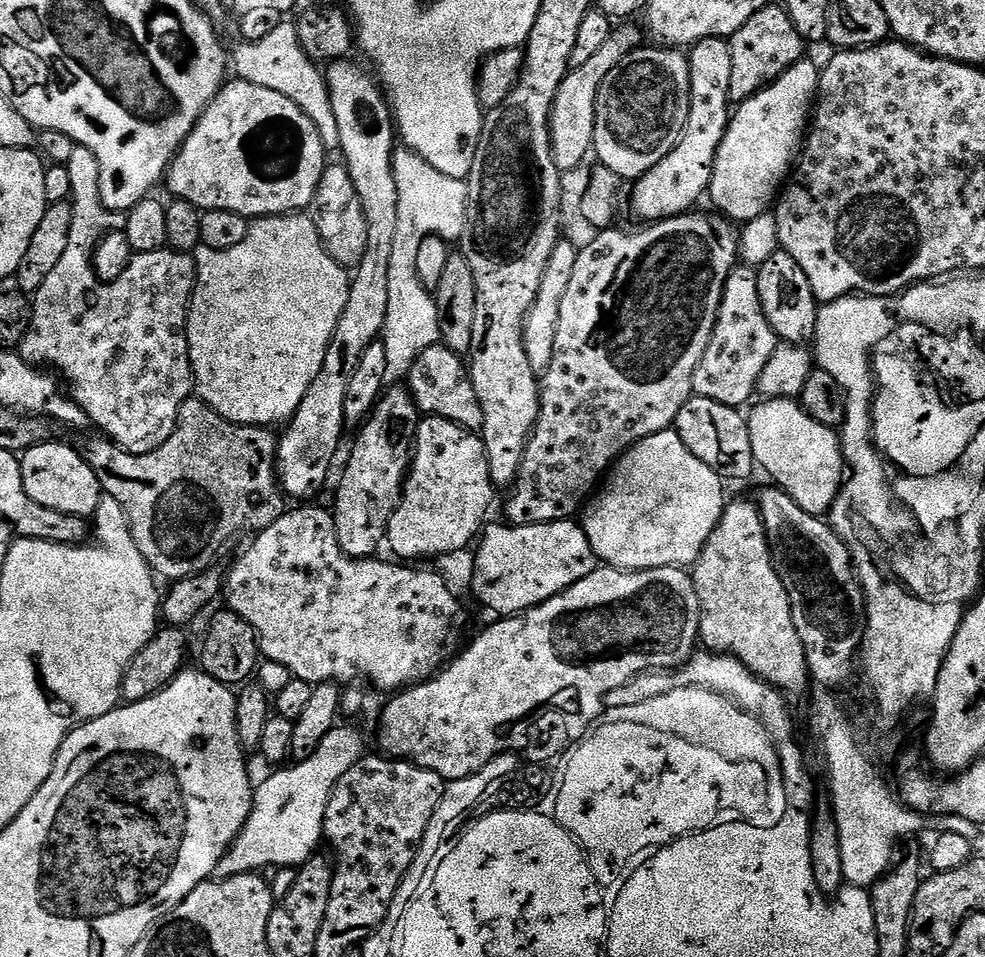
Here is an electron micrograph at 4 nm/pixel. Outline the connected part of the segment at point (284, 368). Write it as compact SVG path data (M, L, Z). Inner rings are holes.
M289 214L286 216L262 216L253 219L248 225L248 233L242 242L224 250L214 250L203 246L195 249L196 257L196 291L192 293L192 302L188 310L188 353L192 359L192 379L199 399L209 404L222 418L232 424L259 424L261 426L283 425L291 420L298 410L302 398L306 398L306 390L318 378L318 370L322 370L322 362L326 358L326 350L332 341L334 330L338 326L338 318L342 318L350 276L346 269L328 253L320 240L319 230L308 214Z

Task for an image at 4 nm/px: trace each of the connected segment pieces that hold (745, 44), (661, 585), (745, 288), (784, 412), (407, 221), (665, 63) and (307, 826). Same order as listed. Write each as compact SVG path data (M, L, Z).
M783 7L764 8L746 26L742 26L730 38L730 98L732 104L739 106L745 100L761 92L763 88L773 84L790 66L805 59L806 41L800 32L792 25Z
M600 566L586 578L574 582L574 586L570 586L562 594L542 602L536 608L519 612L516 616L505 616L495 622L497 624L490 625L464 653L461 651L439 674L397 691L389 699L393 700L385 706L384 713L380 716L380 729L376 732L376 740L380 743L381 748L379 751L385 757L417 764L420 768L438 773L446 782L452 782L452 780L464 782L471 778L475 772L483 772L486 764L495 756L504 753L520 754L520 744L534 739L537 735L536 727L543 720L548 720L546 738L552 744L552 752L557 752L559 757L563 757L573 745L584 740L593 725L601 719L601 717L599 718L600 708L602 709L604 699L612 690L626 686L631 680L649 670L681 669L697 651L700 639L698 594L691 575L683 568L647 568L641 572L624 572L621 568Z
M748 266L733 268L724 287L720 313L716 315L716 329L712 332L706 350L700 356L700 365L694 370L693 393L702 398L714 398L714 402L722 402L737 410L743 409L743 404L751 396L757 395L758 378L762 378L762 370L766 370L766 362L770 362L770 354L774 354L777 343L776 331L762 314L762 302L758 298L758 286L753 269Z
M768 398L760 403L764 404L758 405L746 416L750 430L750 446L756 464L764 467L772 475L771 483L781 488L794 502L798 502L802 510L818 517L831 513L832 504L846 480L846 463L844 449L841 447L841 437L833 429L824 427L813 416L808 415L795 399Z
M400 146L392 153L394 182L398 186L398 230L394 250L390 253L388 313L382 333L386 346L385 385L396 386L407 377L414 362L430 346L441 343L442 313L437 297L420 280L418 250L431 236L453 242L468 231L468 186L465 181L450 178L434 170L413 149Z
M672 46L651 47L638 47L622 58L622 62L618 62L610 74L606 74L596 103L596 133L592 139L594 156L600 159L597 161L603 167L618 174L624 182L639 180L642 174L654 170L654 166L658 166L658 162L662 162L662 158L674 150L690 114L690 66L687 55Z
M337 726L322 738L318 750L314 750L310 758L293 763L293 768L281 767L261 784L259 781L252 797L252 812L244 823L244 829L217 862L215 879L225 880L264 870L260 868L299 869L304 865L319 849L316 847L322 844L326 806L338 778L342 778L342 774L363 760L365 755L363 734L356 728Z

